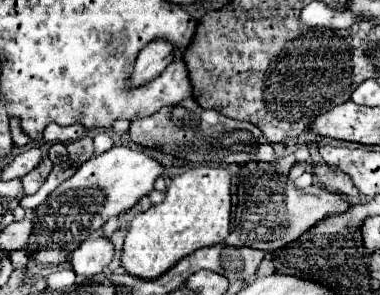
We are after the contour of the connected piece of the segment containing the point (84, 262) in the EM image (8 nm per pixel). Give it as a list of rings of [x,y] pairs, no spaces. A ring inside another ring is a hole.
[[[92,237],[84,241],[74,253],[72,253],[72,269],[78,277],[92,277],[96,273],[102,273],[102,269],[112,261],[114,245],[104,237]]]

